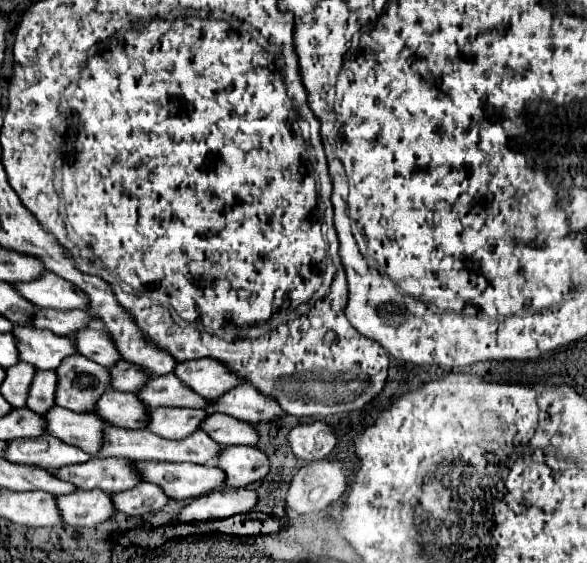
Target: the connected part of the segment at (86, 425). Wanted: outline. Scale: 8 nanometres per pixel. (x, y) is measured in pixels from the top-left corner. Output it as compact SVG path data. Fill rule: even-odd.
M53 406L49 414L43 414L45 418L45 432L61 438L69 446L77 446L85 450L87 454L95 456L101 450L101 434L105 428L105 422L97 418L95 414L77 414L59 406Z

